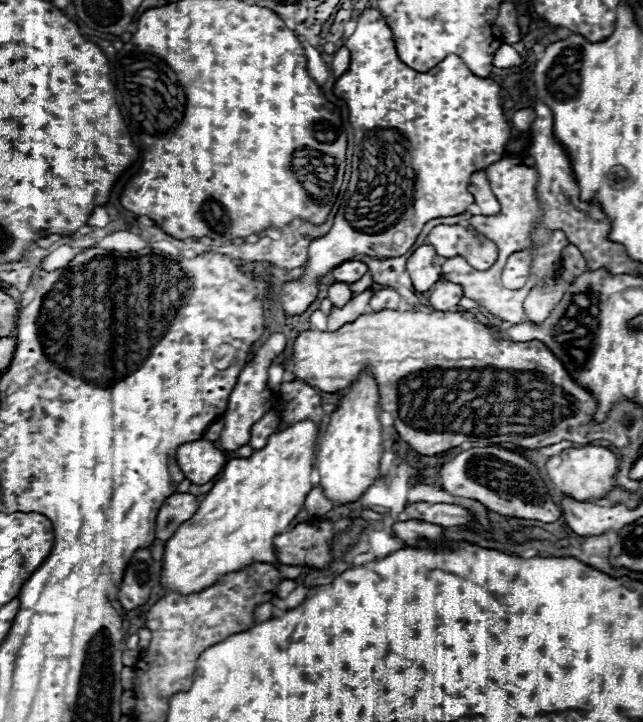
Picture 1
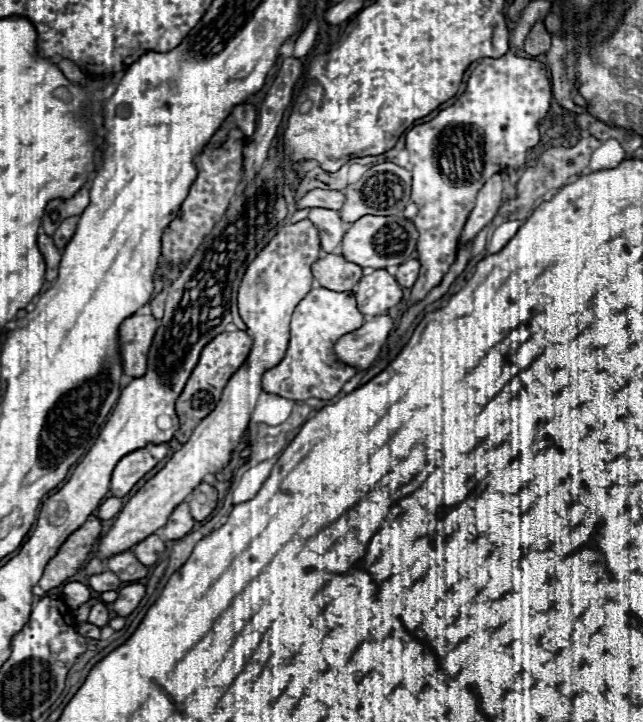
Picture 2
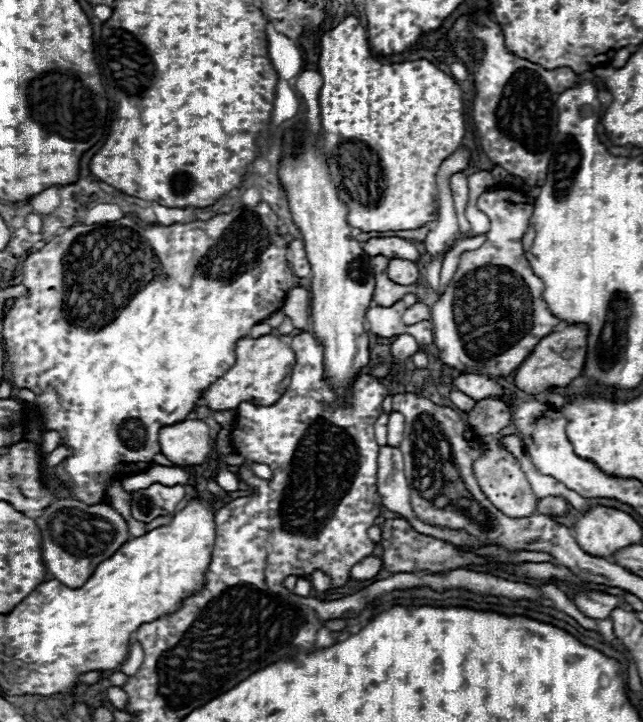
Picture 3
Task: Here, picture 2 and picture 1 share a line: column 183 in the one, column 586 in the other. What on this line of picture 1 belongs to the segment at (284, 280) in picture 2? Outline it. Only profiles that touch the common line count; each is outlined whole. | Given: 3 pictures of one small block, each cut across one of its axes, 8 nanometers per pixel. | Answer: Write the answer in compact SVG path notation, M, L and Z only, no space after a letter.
M584 446L580 450L566 448L560 454L550 456L546 462L546 472L554 488L578 502L596 502L604 498L616 484L616 470L618 470L616 454L602 446Z

